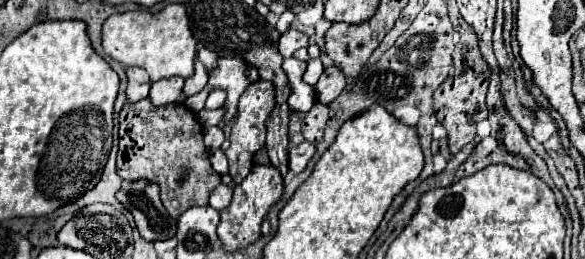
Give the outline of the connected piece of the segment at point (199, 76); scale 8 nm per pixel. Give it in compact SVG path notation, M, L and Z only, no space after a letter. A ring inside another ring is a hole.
M196 59L196 71L192 77L188 77L184 81L184 87L182 87L182 93L184 97L190 97L190 95L196 95L198 91L202 91L202 87L206 85L206 79L208 79L208 73L206 73L206 67Z

